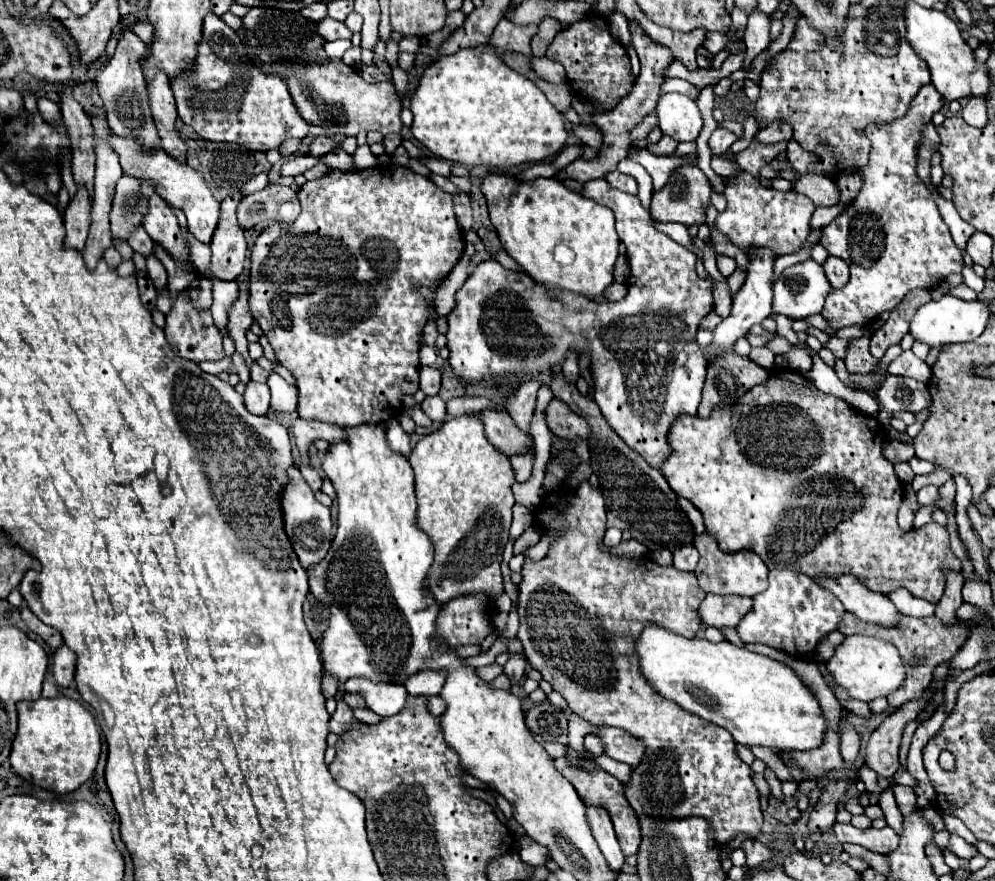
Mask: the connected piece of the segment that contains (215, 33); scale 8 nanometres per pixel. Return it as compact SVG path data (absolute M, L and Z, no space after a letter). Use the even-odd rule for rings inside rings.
M214 13L204 17L194 63L180 71L170 87L176 97L178 117L194 127L202 139L240 143L250 151L268 151L286 139L300 139L308 133L308 125L300 119L286 83L278 75L260 73L248 59L240 35Z

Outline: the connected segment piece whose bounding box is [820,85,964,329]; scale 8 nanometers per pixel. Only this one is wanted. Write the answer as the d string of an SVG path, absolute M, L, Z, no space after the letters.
M926 85L912 99L912 105L904 117L892 123L870 123L864 129L864 135L872 143L872 151L868 163L860 167L862 189L858 191L856 199L846 207L846 211L840 213L832 223L828 223L822 229L822 239L820 239L820 245L828 251L828 255L836 255L844 259L850 267L848 285L840 291L830 291L824 303L822 317L830 321L832 329L840 329L848 325L868 325L882 311L892 311L908 291L916 287L930 289L936 283L944 281L950 273L962 273L964 249L956 247L938 211L930 187L916 173L918 169L916 151L920 147L924 127L930 123L932 115L942 109L942 105L944 99L940 99L940 93L932 85Z

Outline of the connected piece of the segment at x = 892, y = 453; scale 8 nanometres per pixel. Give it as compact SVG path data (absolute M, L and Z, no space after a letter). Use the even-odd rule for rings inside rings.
M892 439L888 445L884 445L884 453L892 459L892 463L900 463L900 461L910 461L914 457L914 447L912 443L902 443Z

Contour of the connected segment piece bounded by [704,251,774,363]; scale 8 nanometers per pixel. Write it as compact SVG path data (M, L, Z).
M748 251L750 265L748 265L748 275L734 297L732 313L722 319L722 323L712 331L712 343L704 349L704 359L710 363L712 359L722 357L726 351L734 349L734 343L748 333L748 329L756 323L762 323L770 313L772 313L772 265L774 265L774 255L768 255L768 251Z

